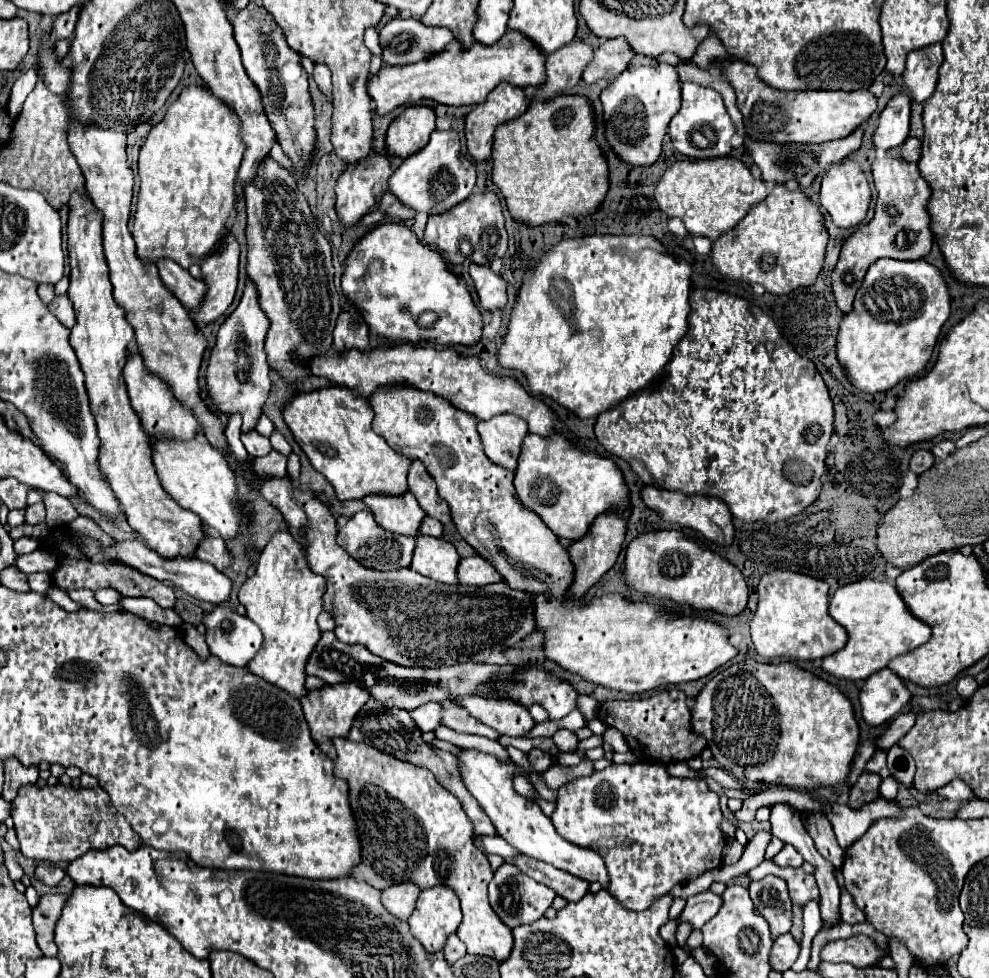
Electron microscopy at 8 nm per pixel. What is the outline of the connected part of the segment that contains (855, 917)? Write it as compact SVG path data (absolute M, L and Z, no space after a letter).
M842 891L842 903L840 903L840 913L842 913L842 921L846 923L862 923L866 921L866 915L862 909L854 907L854 899L850 899L848 891Z

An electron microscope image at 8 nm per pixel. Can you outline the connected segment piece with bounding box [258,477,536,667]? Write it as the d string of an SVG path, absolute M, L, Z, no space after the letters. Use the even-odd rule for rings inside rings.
M284 477L284 479L260 479L260 487L258 487L258 491L260 491L260 495L264 495L282 515L284 515L284 519L286 519L286 523L288 523L288 529L292 531L292 533L298 533L300 529L304 529L306 531L306 539L304 539L304 543L308 543L306 547L306 553L308 553L308 563L310 563L310 569L314 571L314 573L318 573L318 575L322 575L322 577L326 577L326 585L328 585L328 589L326 589L326 593L324 593L324 597L322 597L322 607L324 607L324 611L326 613L330 613L332 617L334 617L334 621L336 621L336 629L334 629L334 633L338 635L338 639L342 639L342 643L350 643L350 645L364 645L370 653L374 653L374 655L378 655L378 657L382 657L382 659L386 659L386 661L390 661L390 663L398 663L398 665L404 665L404 667L436 667L436 665L454 665L454 663L466 663L468 659L470 661L474 661L474 663L484 663L486 659L488 659L488 655L492 653L492 651L504 651L504 649L508 649L508 647L514 647L520 639L524 639L526 635L530 635L534 629L536 629L536 623L534 623L534 603L532 603L532 599L530 599L530 595L528 593L524 593L524 591L516 591L516 589L510 589L504 581L500 581L500 583L494 583L494 585L484 585L484 587L474 587L474 585L444 585L444 583L436 583L436 581L432 581L430 577L424 577L424 575L420 575L418 571L414 571L414 569L394 569L394 571L376 571L376 569L366 569L366 567L362 567L362 565L358 565L338 543L336 543L336 533L338 533L338 527L336 527L336 519L332 517L332 513L330 513L330 509L324 505L324 503L320 503L310 491L302 491L302 489L298 489L288 477ZM418 591L424 591L424 595L422 597L418 597Z

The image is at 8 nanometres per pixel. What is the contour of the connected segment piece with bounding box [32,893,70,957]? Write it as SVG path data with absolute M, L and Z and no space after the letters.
M46 893L32 909L32 925L36 931L36 941L46 957L56 957L54 925L60 919L62 907L68 897L70 895L62 895L62 893Z

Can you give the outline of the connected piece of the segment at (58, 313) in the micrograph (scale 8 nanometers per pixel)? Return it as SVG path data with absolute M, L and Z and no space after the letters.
M60 295L60 297L54 297L54 301L48 305L50 313L68 329L74 327L76 323L76 317L74 317L74 309L72 309L72 301L68 299L68 295Z

